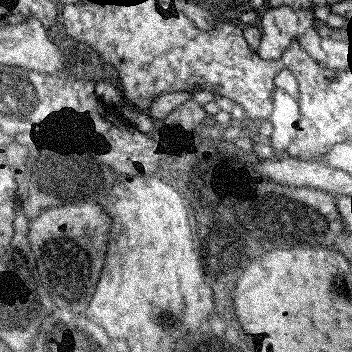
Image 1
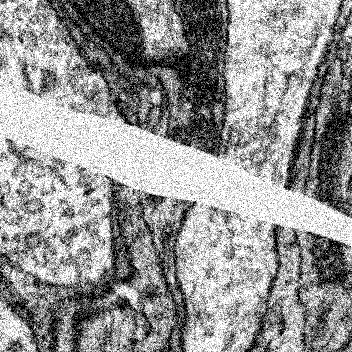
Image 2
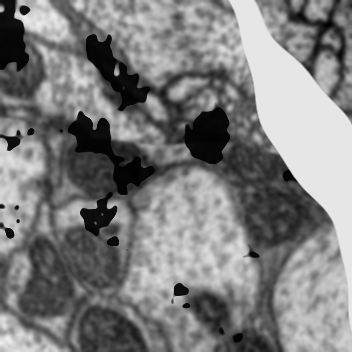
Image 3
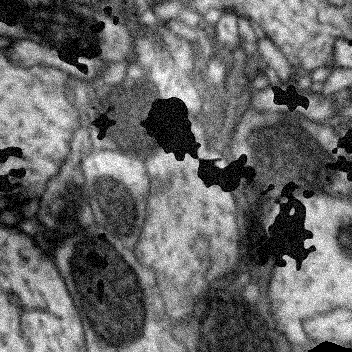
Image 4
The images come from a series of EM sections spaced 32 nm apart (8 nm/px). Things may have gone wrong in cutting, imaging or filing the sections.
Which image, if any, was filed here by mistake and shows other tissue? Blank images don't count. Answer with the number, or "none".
2

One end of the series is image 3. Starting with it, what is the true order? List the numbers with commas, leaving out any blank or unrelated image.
3, 1, 4

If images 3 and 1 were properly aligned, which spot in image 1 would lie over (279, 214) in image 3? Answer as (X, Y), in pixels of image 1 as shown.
(223, 247)

